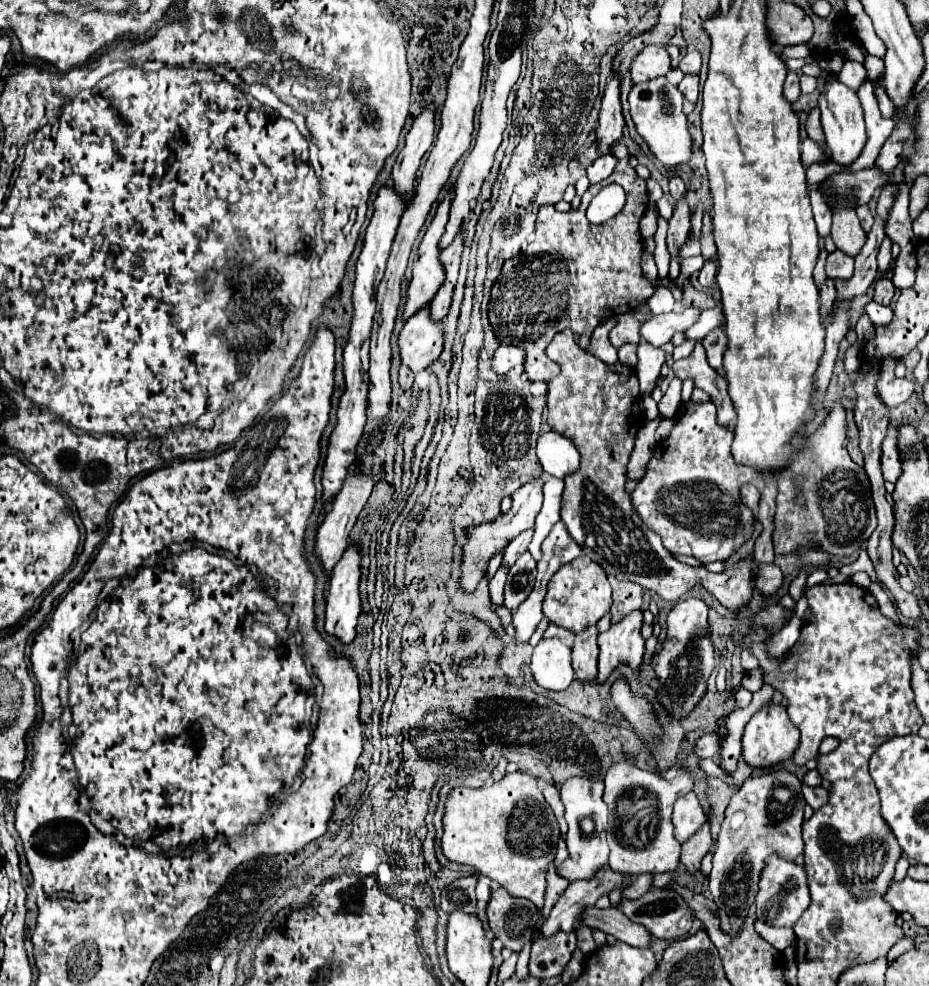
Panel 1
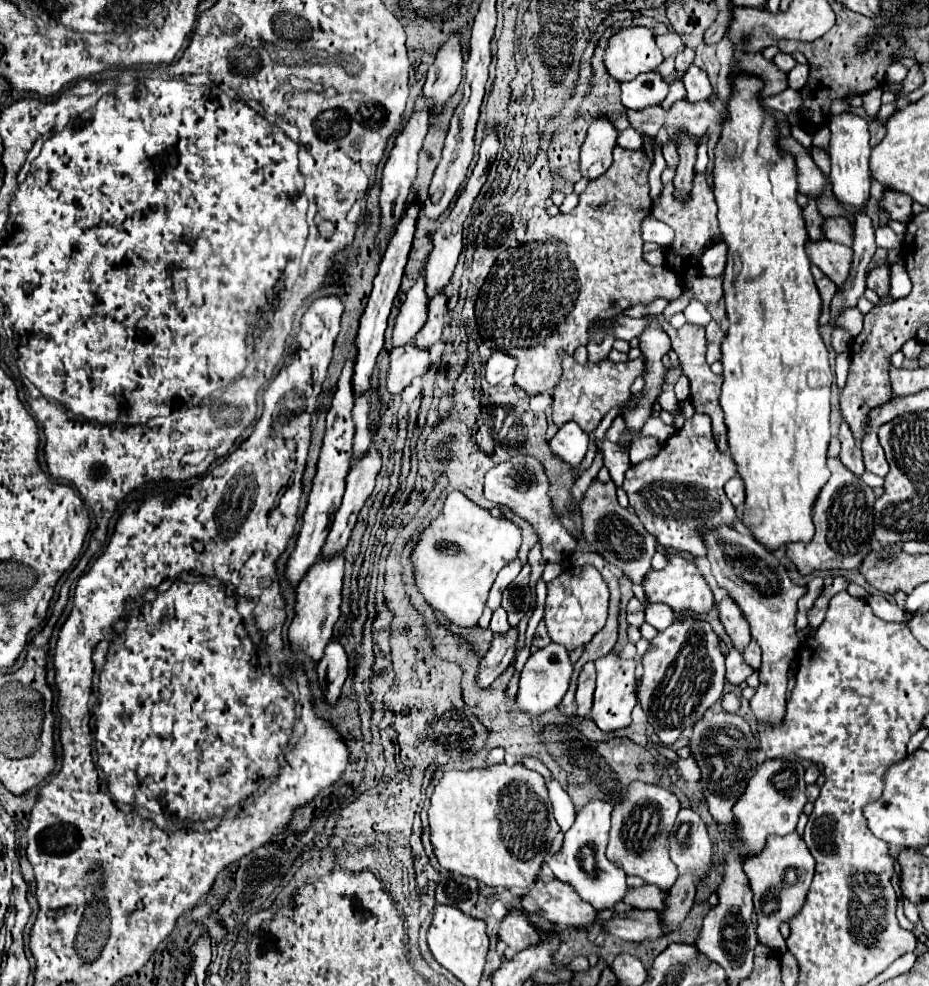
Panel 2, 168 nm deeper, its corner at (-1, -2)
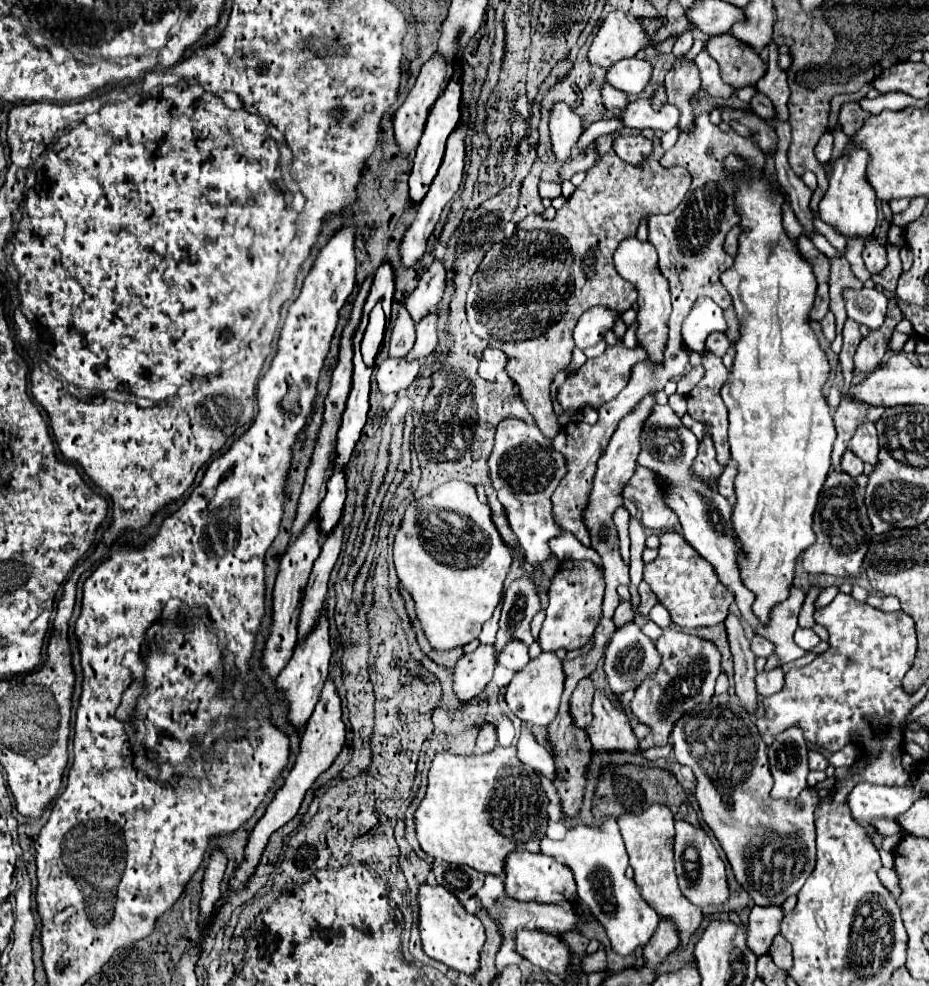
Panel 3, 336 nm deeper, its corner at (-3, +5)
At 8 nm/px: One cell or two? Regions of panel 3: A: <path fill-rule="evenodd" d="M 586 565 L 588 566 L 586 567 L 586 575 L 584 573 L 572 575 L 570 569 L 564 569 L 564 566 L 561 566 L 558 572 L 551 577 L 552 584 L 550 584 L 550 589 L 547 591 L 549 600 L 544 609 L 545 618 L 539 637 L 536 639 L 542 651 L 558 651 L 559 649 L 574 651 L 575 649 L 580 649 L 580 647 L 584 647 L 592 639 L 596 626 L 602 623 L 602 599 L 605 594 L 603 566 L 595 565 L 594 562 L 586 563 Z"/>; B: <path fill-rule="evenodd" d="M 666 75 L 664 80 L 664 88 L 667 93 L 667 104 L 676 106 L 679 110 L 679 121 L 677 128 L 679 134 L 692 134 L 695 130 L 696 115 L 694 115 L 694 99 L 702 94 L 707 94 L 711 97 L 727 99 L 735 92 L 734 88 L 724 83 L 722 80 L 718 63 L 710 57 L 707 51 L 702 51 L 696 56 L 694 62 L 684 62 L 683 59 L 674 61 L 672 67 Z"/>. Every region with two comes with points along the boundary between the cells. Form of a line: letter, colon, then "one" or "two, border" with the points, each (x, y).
A: one
B: two, border (694, 62), (700, 79), (701, 92)

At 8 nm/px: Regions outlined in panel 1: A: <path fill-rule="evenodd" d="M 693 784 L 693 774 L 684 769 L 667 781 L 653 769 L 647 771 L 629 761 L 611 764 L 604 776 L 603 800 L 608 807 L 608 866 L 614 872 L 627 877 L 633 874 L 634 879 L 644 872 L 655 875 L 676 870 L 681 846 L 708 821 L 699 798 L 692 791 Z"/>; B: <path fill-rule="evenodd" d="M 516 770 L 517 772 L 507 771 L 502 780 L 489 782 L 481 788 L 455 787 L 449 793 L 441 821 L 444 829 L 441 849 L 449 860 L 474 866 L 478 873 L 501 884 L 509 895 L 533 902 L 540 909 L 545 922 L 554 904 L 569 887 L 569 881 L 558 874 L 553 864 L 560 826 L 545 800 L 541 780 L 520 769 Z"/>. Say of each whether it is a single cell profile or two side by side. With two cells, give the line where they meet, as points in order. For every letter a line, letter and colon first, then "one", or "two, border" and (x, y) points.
A: two, border (691, 791), (689, 790), (680, 795), (673, 805), (671, 817), (673, 834), (681, 845)
B: two, border (552, 859), (548, 863), (544, 876), (546, 887), (543, 905), (540, 910)

